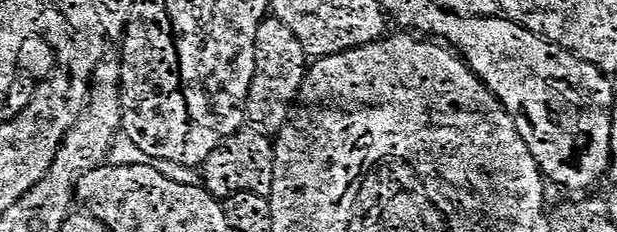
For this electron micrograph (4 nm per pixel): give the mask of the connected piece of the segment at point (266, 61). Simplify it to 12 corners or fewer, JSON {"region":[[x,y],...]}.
{"region":[[275,16],[256,33],[247,121],[279,135],[310,59]]}

